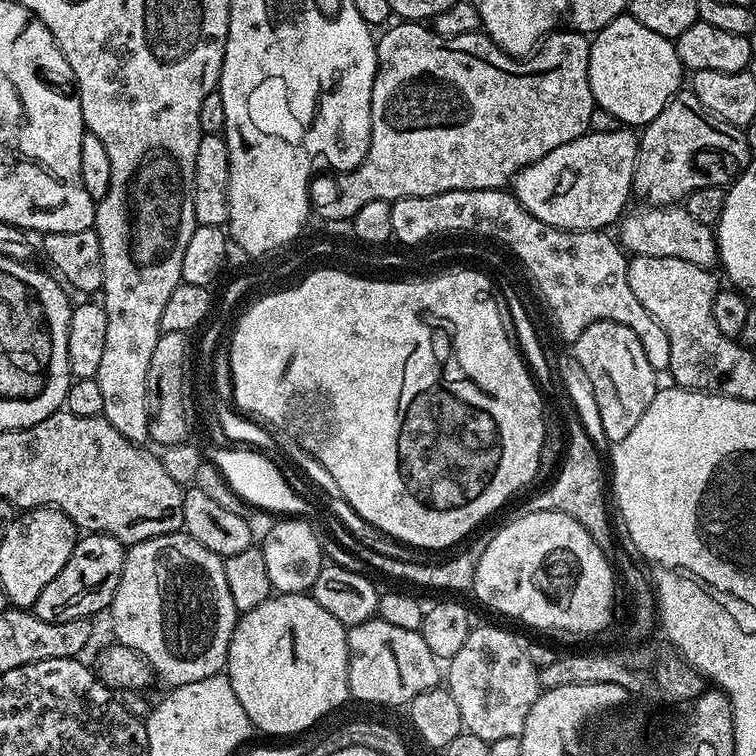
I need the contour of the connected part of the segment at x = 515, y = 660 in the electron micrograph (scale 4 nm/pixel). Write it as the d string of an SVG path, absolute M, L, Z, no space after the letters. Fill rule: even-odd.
M480 626L473 627L462 650L458 650L458 654L447 661L446 687L450 694L454 694L454 702L458 702L458 711L462 714L465 729L489 742L498 738L520 737L522 726L526 726L526 714L530 714L530 706L534 706L542 691L538 669L527 656L525 645L519 644L504 628Z

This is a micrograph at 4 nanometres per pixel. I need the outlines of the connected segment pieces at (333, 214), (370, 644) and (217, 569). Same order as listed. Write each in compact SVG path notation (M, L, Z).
M396 22L385 27L381 32L384 33L381 36L379 33L376 40L376 73L370 102L370 126L372 127L370 142L362 162L339 177L340 189L337 190L336 197L324 208L324 216L328 222L351 221L352 216L358 214L358 210L362 210L362 206L366 206L366 202L378 202L379 200L391 202L407 196L433 196L454 190L503 189L517 172L538 162L538 158L550 154L550 150L558 150L558 146L566 146L566 142L574 142L574 138L583 136L585 132L589 131L590 116L594 107L590 78L588 77L588 59L592 46L589 37L583 32L557 30L545 36L539 47L523 58L509 56L483 31L458 34L457 36L439 36L432 31L431 27L420 22Z
M373 618L354 624L348 628L348 690L353 701L361 700L364 704L400 704L406 706L422 690L437 687L442 680L442 664L436 655L426 646L419 630L402 630L391 622Z
M181 530L171 532L165 536L155 536L149 540L143 540L137 544L131 545L127 549L124 557L124 569L122 570L122 578L118 582L118 590L114 594L110 605L110 613L112 612L112 632L119 643L130 646L130 650L134 650L138 654L142 654L142 658L146 658L146 662L152 667L155 679L160 680L164 686L177 688L186 682L198 682L198 678L210 678L211 676L223 673L228 663L228 647L230 646L230 638L232 631L238 619L238 613L234 606L234 598L230 598L230 586L226 586L226 570L221 556L214 554L210 550L206 550L206 546L202 546L202 542L194 542L194 538L189 536L187 532Z

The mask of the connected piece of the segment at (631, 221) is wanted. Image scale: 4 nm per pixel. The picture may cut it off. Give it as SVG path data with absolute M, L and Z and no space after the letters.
M683 206L639 207L633 207L618 224L618 240L625 253L650 258L682 258L682 262L694 262L694 266L709 270L717 267L716 233L709 225L690 218Z

